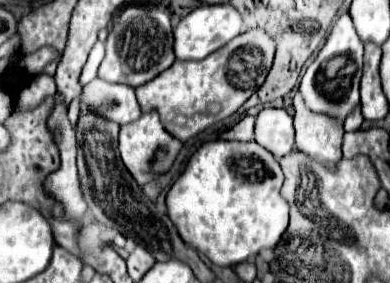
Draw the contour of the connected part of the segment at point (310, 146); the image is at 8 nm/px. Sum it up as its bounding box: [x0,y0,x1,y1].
[294,91,344,167]

